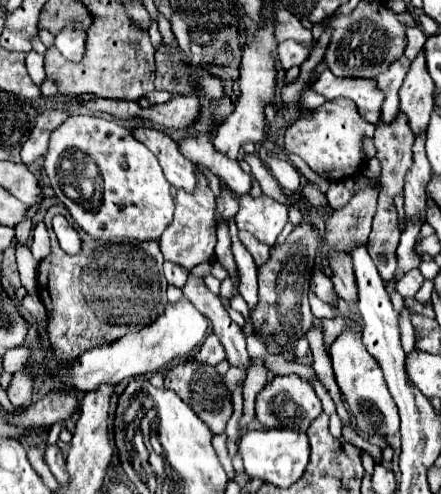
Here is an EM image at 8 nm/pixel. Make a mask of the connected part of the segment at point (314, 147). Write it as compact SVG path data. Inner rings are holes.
M332 99L326 101L324 107L316 109L316 117L312 117L312 121L304 121L304 125L290 125L286 129L284 145L288 151L300 155L306 165L320 177L342 181L362 171L362 141L372 139L374 129L376 125L364 121L352 99Z

